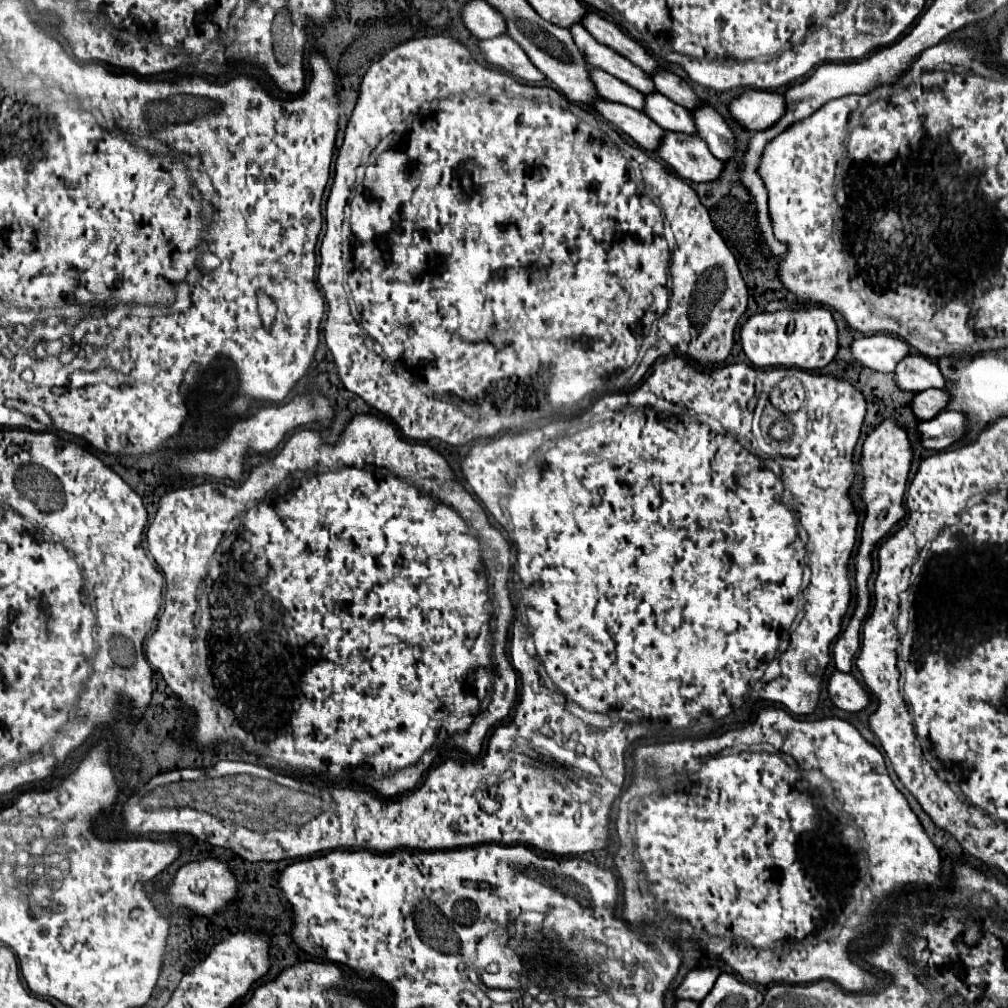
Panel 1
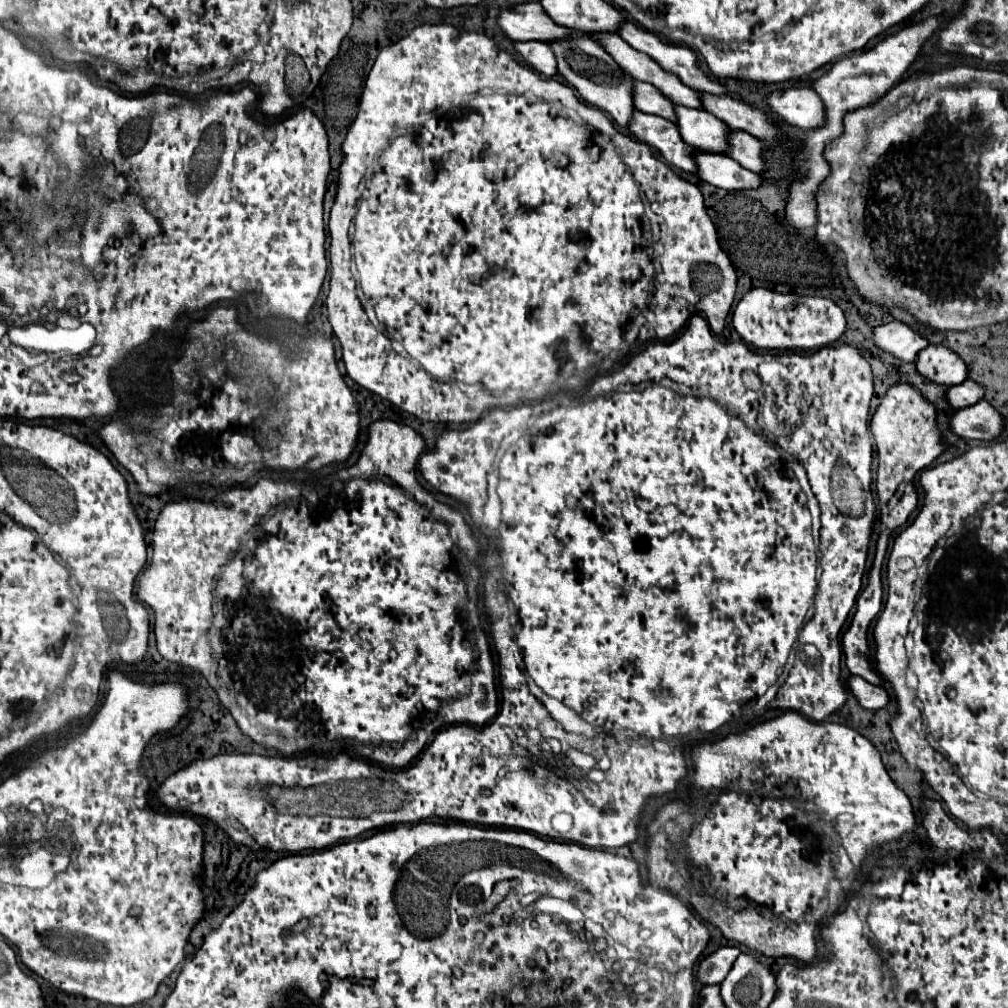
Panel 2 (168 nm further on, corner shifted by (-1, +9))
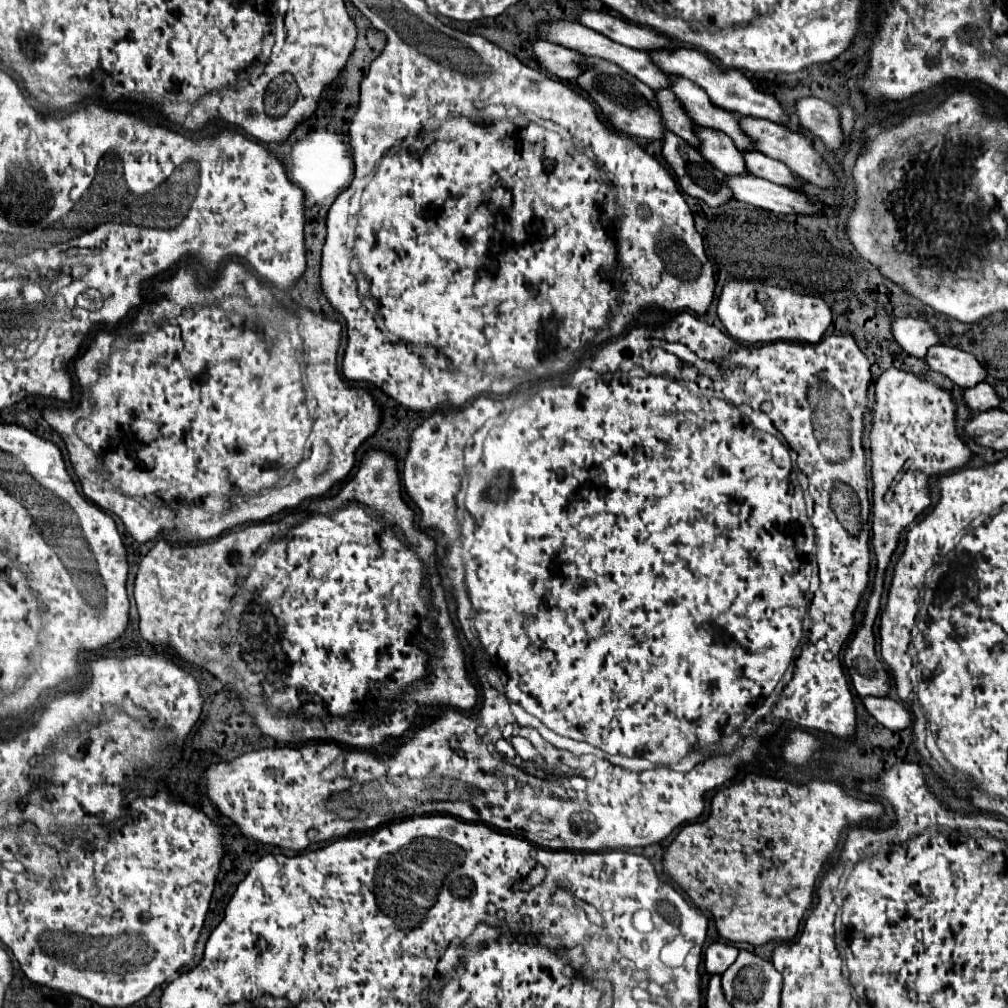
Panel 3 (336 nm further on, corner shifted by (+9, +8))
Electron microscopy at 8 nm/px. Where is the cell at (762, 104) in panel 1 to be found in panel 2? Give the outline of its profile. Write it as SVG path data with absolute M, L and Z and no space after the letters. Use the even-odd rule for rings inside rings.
M793 87L785 91L775 91L767 97L767 105L789 125L801 127L805 131L823 125L823 101L809 87Z

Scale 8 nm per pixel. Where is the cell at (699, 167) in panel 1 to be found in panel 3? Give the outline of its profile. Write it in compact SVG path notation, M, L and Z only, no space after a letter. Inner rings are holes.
M751 174L725 176L725 184L731 188L735 200L741 200L765 210L773 210L781 214L801 214L801 212L823 210L819 202L809 202L803 194Z

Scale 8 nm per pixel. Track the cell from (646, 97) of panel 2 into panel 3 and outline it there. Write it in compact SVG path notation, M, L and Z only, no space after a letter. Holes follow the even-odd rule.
M657 90L655 98L659 104L659 112L661 112L665 128L697 148L697 138L693 138L693 122L679 108L679 102L677 102L677 98L673 98L671 90Z

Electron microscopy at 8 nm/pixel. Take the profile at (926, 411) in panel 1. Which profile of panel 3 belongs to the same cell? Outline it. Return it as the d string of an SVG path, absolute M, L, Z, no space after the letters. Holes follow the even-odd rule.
M979 382L973 388L965 388L963 390L963 400L973 412L981 412L981 410L989 410L989 408L999 406L999 398L997 398L995 390L985 382Z

